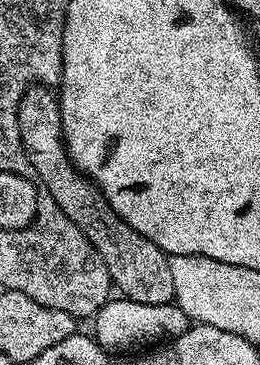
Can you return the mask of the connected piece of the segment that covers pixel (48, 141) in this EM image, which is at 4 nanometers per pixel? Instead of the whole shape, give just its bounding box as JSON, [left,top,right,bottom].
[18,86,174,303]

